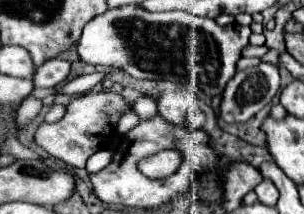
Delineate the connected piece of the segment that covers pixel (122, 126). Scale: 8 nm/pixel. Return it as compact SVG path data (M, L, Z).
M129 109L125 112L123 112L120 120L117 123L117 130L120 132L123 132L123 134L126 134L128 131L130 131L133 127L135 127L139 123L140 119L135 114L133 109Z

